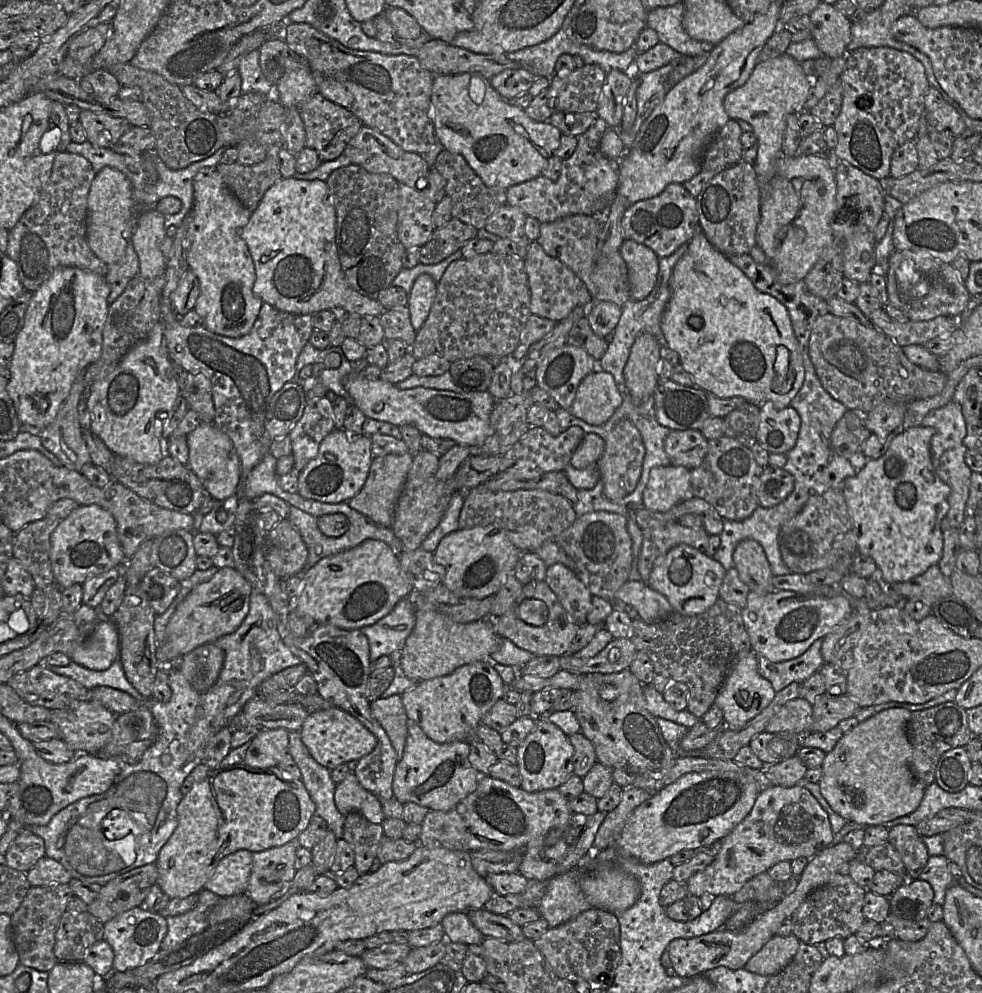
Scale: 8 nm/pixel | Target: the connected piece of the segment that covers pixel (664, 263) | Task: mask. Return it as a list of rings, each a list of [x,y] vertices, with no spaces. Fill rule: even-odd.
[[[685,242],[671,255],[659,258],[657,279],[650,294],[640,301],[635,301],[629,298],[629,300],[626,301],[626,303],[621,307],[621,316],[615,329],[613,330],[613,339],[608,344],[607,350],[603,356],[599,359],[599,370],[609,372],[613,376],[621,393],[626,391],[623,374],[624,367],[629,358],[631,347],[639,333],[650,333],[655,337],[661,347],[668,347],[666,339],[661,330],[661,316],[671,295],[669,281],[673,268],[682,255],[686,252],[687,248],[688,242]]]

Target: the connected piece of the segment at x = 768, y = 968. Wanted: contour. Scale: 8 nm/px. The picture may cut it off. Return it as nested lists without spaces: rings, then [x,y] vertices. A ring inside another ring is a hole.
[[[774,935],[744,965],[744,969],[759,975],[772,976],[780,972],[797,953],[800,940],[789,936]]]

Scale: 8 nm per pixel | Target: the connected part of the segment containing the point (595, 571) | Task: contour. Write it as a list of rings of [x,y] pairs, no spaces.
[[[606,511],[587,513],[559,535],[545,541],[533,551],[547,567],[560,563],[572,570],[588,588],[592,596],[614,602],[617,590],[628,581],[632,564],[632,541],[627,530],[628,517]]]

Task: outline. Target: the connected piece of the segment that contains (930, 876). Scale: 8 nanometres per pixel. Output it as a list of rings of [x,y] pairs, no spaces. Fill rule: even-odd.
[[[944,855],[929,856],[919,879],[927,881],[933,889],[933,903],[943,905],[948,888],[956,884],[948,868],[949,861]]]

